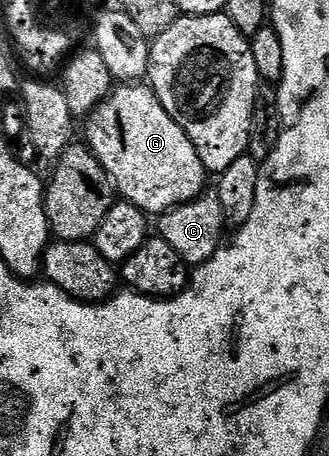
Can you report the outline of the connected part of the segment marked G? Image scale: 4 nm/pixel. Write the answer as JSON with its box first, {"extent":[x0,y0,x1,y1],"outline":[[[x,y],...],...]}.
{"extent":[85,84,208,216],"outline":[[[122,84],[109,93],[85,119],[86,138],[90,151],[100,160],[100,164],[106,169],[106,175],[114,183],[114,189],[125,201],[133,206],[139,206],[150,216],[161,216],[167,210],[174,210],[177,206],[183,206],[185,202],[191,202],[203,193],[202,186],[208,179],[208,171],[202,167],[200,156],[188,140],[188,136],[164,112],[160,100],[154,95],[153,90],[146,84]]]}

